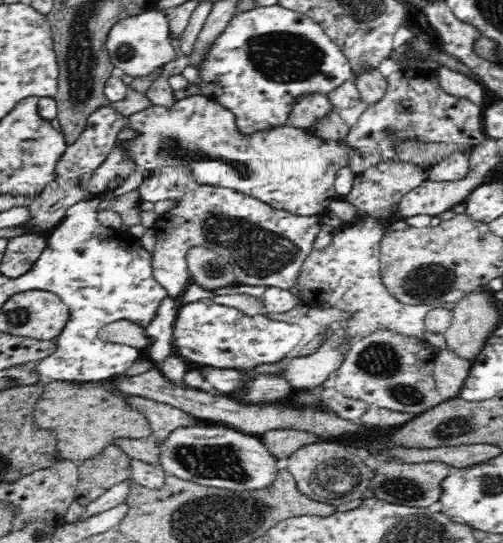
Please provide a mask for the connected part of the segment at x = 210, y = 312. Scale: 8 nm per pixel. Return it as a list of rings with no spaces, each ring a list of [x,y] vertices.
[[[211,298],[200,299],[180,306],[173,329],[173,345],[189,363],[203,364],[219,369],[251,372],[261,363],[277,363],[290,357],[303,339],[303,331],[296,325],[267,318],[259,313],[245,315],[235,307],[213,302]]]

